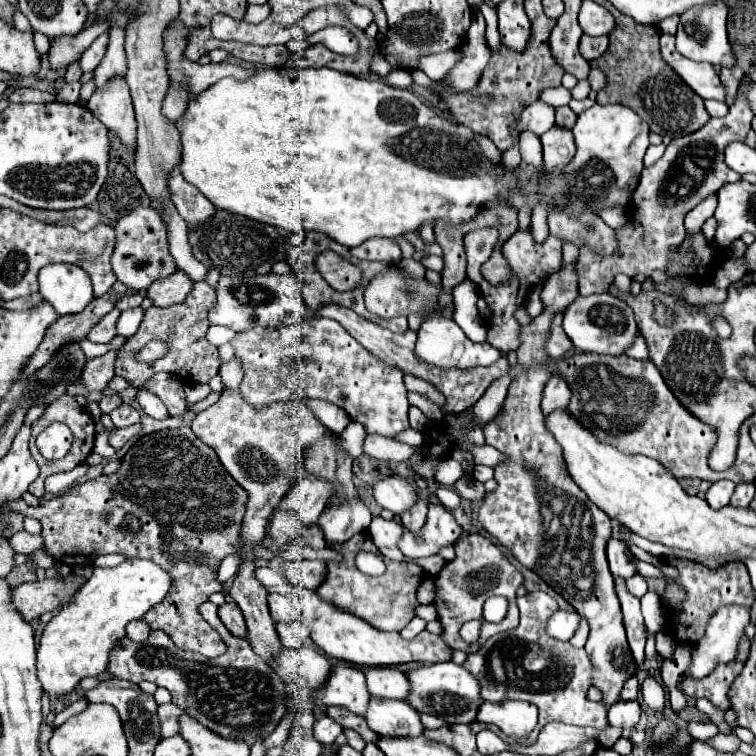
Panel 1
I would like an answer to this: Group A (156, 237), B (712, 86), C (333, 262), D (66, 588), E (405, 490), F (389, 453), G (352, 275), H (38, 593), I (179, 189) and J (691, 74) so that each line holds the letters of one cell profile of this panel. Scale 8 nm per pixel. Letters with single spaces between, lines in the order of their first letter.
A
B J
C G
D H
E
F
I

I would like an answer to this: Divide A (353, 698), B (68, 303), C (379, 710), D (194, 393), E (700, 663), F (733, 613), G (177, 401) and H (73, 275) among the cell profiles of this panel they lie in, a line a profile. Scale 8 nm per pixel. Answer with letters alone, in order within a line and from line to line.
A
B H
C
D
E F
G

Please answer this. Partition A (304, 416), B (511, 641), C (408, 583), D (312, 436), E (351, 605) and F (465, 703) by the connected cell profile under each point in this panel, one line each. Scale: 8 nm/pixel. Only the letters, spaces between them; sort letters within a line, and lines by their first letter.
A D
B
C E
F

